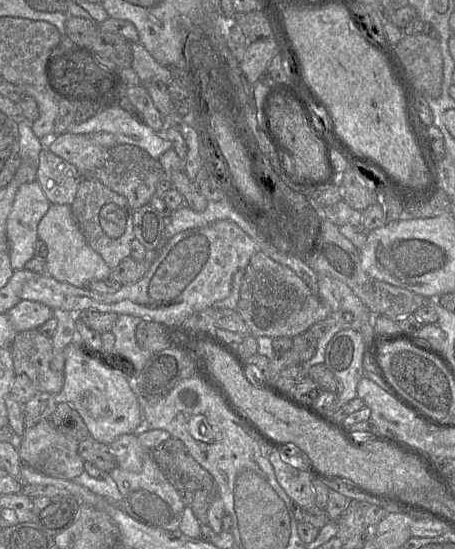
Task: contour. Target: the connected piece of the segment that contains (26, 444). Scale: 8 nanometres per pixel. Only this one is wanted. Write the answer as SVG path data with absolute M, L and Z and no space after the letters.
M50 419L37 422L33 427L25 429L19 446L19 457L23 464L44 473L45 475L73 480L84 472L83 459L78 453L79 442L67 437L58 430Z

